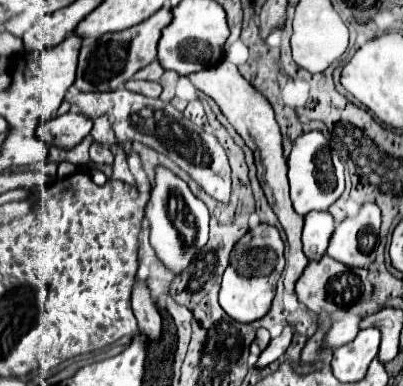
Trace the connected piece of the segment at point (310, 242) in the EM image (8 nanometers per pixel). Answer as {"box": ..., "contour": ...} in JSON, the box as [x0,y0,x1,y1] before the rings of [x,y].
{"box":[302,211,336,259],"contour":[[[312,211],[304,217],[304,233],[302,233],[302,243],[304,243],[304,255],[308,259],[322,259],[326,255],[326,247],[330,243],[330,235],[334,233],[336,221],[328,211]]]}

